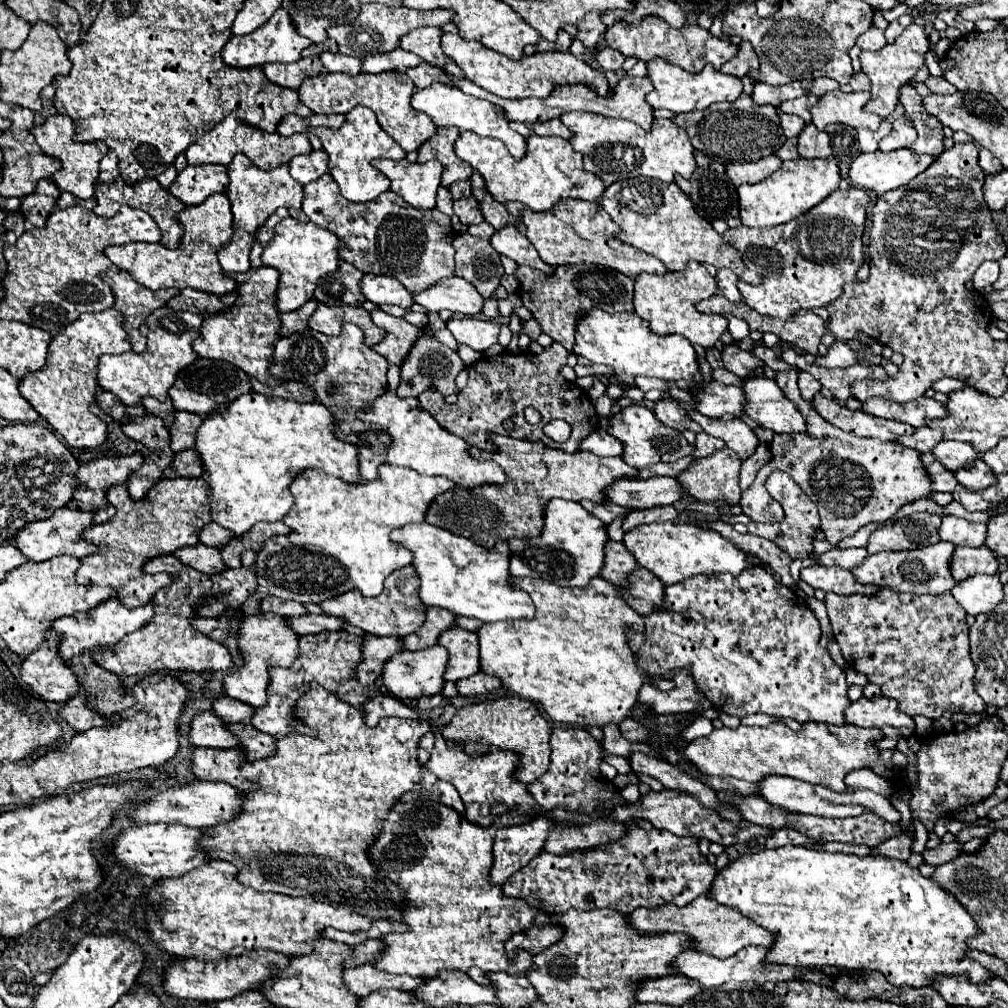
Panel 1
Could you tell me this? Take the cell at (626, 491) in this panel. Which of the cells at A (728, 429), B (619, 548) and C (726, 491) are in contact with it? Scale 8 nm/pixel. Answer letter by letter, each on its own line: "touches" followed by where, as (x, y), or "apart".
A: apart
B: apart
C: touches (683, 486)

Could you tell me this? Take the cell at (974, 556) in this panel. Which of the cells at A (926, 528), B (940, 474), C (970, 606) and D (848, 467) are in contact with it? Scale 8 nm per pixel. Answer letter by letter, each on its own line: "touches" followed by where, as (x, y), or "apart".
A: apart
B: apart
C: touches (977, 574)
D: apart

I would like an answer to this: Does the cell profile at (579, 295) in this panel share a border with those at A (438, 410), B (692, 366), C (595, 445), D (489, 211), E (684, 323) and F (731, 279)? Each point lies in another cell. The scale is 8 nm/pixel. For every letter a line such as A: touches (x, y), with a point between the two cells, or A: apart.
A: touches (562, 345)
B: touches (587, 314)
C: apart
D: apart
E: touches (632, 295)
F: apart

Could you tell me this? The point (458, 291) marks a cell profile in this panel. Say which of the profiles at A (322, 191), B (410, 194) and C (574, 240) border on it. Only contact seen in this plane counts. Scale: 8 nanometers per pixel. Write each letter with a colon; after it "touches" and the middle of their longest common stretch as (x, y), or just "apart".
A: touches (434, 286)
B: apart
C: apart

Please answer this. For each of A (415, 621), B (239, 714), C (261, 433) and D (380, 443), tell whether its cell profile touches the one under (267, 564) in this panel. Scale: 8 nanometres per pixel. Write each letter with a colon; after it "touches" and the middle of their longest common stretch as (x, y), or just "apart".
A: touches (365, 595)
B: apart
C: touches (314, 469)
D: touches (378, 473)

